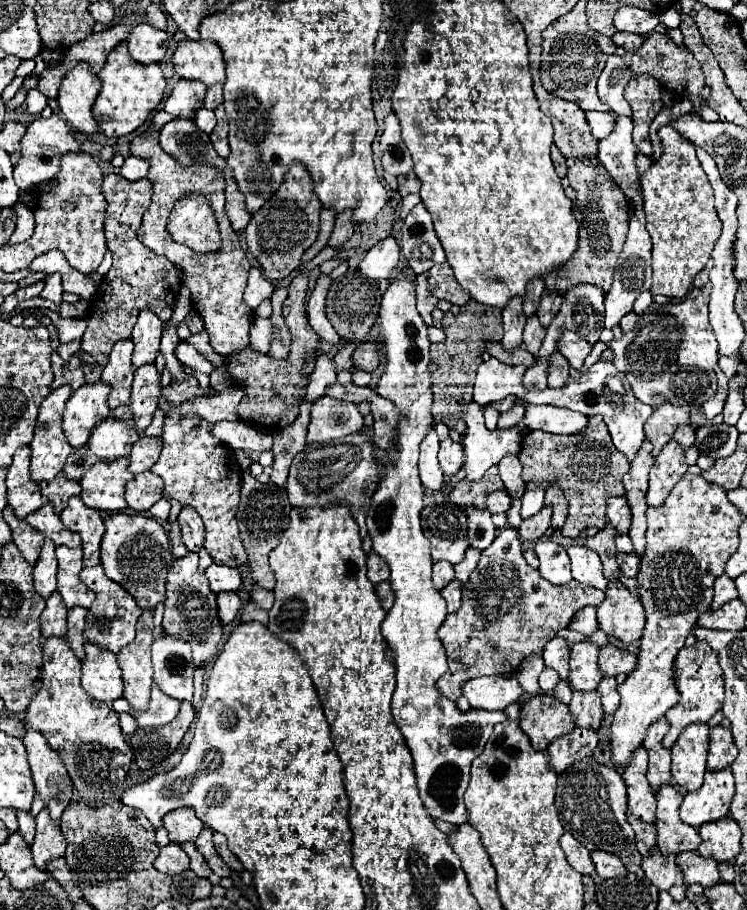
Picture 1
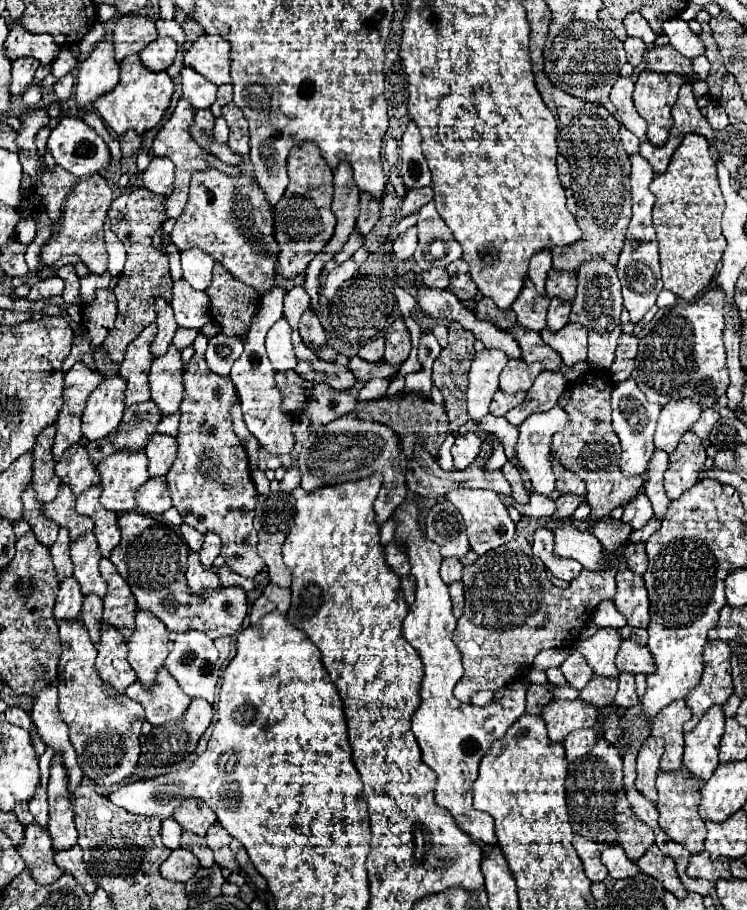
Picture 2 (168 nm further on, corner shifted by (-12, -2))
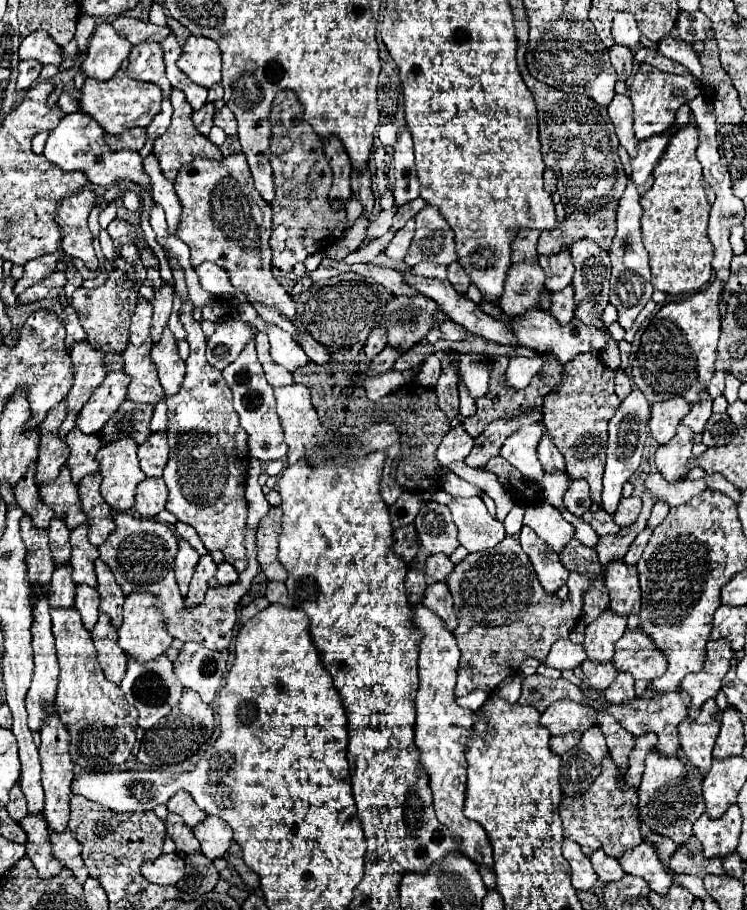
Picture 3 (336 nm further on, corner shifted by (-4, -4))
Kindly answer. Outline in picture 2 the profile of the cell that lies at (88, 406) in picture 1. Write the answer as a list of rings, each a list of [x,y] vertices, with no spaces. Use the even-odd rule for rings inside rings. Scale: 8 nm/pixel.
[[[121,375],[105,379],[87,399],[83,411],[83,437],[97,441],[107,437],[121,423],[125,411],[127,381]]]

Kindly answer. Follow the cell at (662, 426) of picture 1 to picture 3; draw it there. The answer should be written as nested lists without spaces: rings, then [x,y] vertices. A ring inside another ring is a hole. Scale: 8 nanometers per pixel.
[[[675,397],[663,403],[655,403],[651,407],[651,419],[649,419],[649,431],[653,439],[663,445],[667,443],[675,431],[681,419],[691,411],[691,403],[687,403],[683,397]]]

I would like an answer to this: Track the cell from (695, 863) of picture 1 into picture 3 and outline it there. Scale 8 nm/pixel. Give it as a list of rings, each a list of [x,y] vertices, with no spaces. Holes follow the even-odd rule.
[[[689,839],[685,845],[679,845],[671,857],[671,871],[677,874],[695,875],[705,879],[705,875],[723,875],[723,865],[719,857],[707,859],[701,853],[697,839]],[[681,847],[681,849],[679,849]]]

